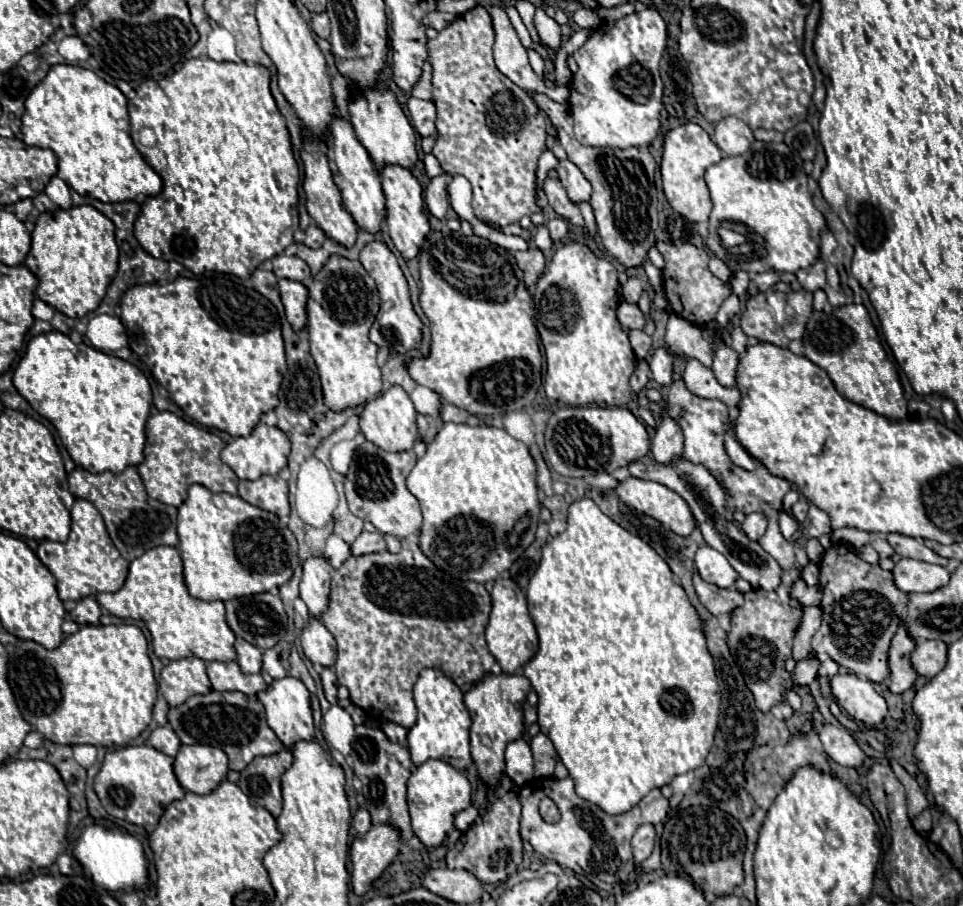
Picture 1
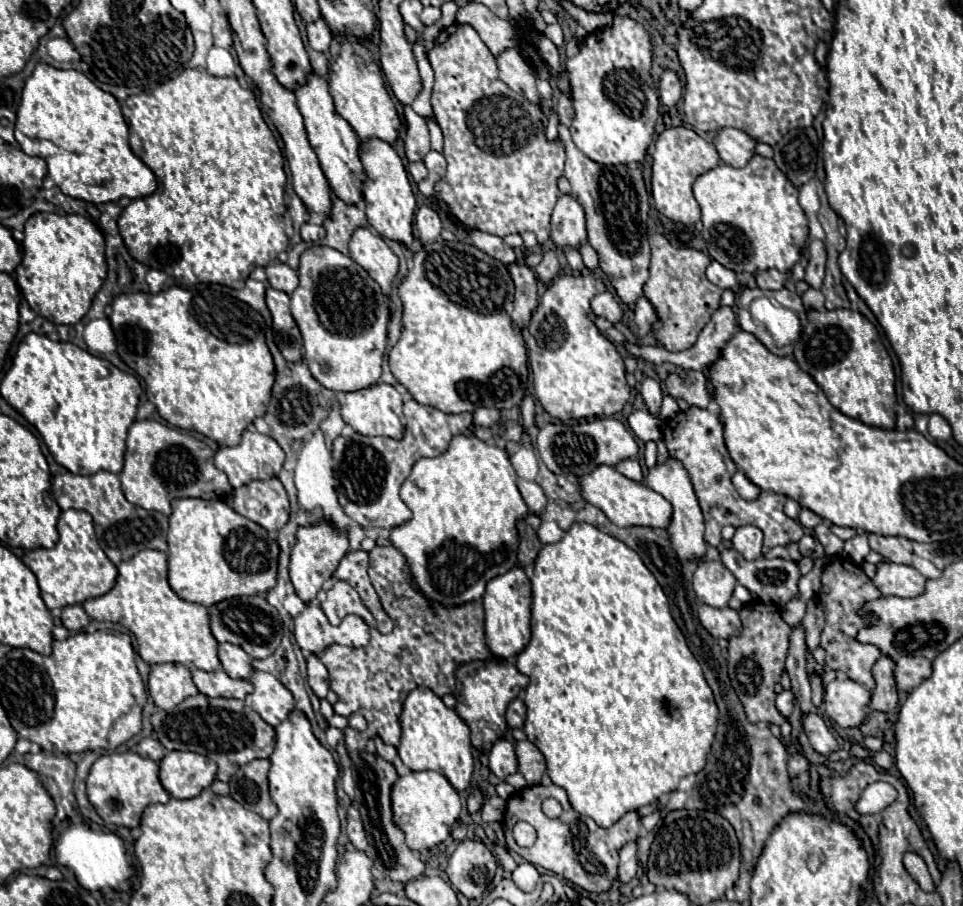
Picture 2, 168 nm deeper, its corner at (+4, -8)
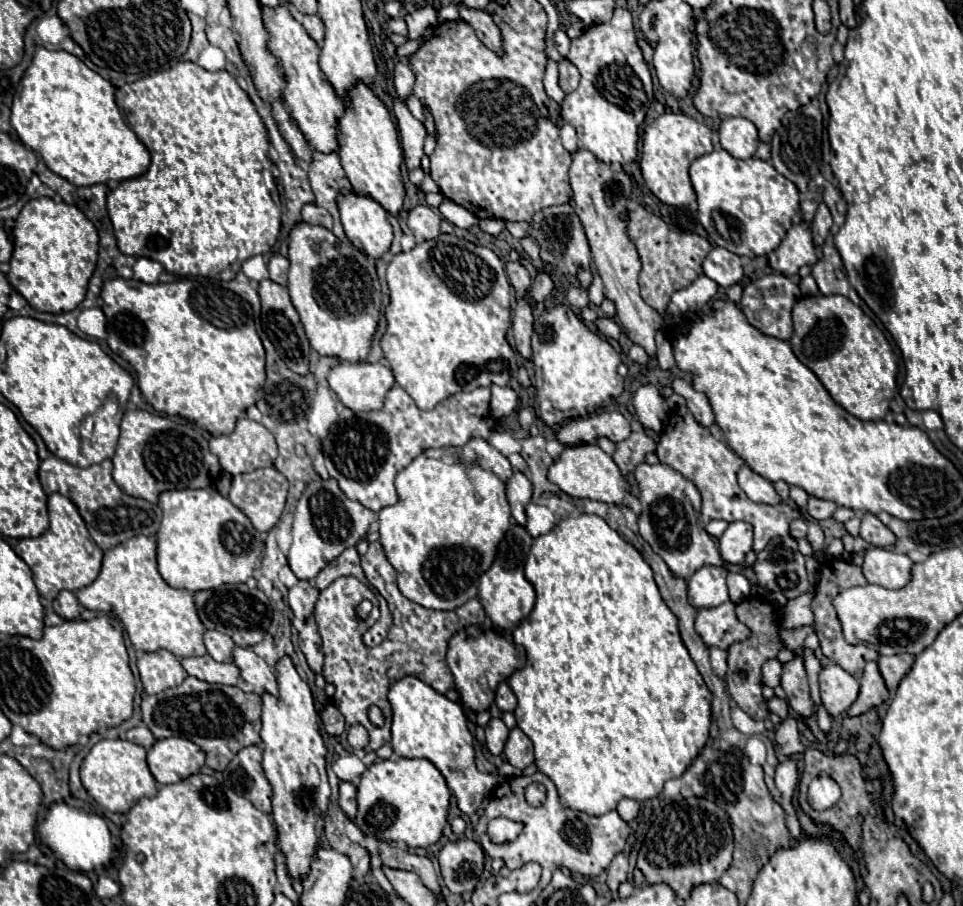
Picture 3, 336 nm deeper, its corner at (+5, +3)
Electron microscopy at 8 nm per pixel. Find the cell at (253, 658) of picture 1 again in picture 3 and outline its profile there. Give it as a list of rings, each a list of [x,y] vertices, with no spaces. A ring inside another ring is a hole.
[[[206,631],[204,633],[204,645],[210,653],[212,659],[216,661],[232,661],[232,649],[234,649],[234,641],[230,637],[224,637],[224,633],[220,631]]]

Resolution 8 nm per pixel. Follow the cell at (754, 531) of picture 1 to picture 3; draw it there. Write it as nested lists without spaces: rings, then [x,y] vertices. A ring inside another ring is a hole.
[[[744,521],[730,523],[724,535],[718,539],[718,551],[722,561],[740,563],[744,555],[752,549],[752,527]]]

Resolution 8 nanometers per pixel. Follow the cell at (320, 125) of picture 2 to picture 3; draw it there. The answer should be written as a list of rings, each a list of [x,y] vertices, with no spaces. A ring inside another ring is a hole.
[[[280,3],[276,7],[260,5],[262,9],[262,21],[264,29],[268,31],[268,51],[276,57],[278,65],[286,73],[286,85],[282,89],[282,99],[286,103],[286,109],[290,111],[292,119],[304,133],[304,137],[322,153],[336,151],[336,117],[340,117],[340,109],[344,109],[344,103],[336,95],[334,87],[322,73],[318,65],[320,47],[316,41],[306,33],[306,29],[292,17],[290,7],[286,3]]]

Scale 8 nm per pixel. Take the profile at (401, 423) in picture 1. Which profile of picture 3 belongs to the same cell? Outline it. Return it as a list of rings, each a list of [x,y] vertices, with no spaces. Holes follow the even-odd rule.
[[[340,361],[330,369],[328,383],[348,409],[372,411],[384,403],[384,393],[394,385],[394,375],[382,363]]]

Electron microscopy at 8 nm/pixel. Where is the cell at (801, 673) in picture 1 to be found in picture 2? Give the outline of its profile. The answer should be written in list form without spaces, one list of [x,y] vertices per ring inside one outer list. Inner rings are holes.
[[[783,690],[777,694],[777,710],[783,714],[783,716],[789,716],[791,710],[793,710],[793,704],[795,704],[795,694],[791,690]]]

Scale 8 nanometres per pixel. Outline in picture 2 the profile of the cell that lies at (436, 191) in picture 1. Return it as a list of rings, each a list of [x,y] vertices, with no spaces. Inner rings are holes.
[[[421,206],[415,214],[415,226],[419,230],[419,238],[423,244],[435,242],[437,236],[441,234],[441,218],[433,206]]]

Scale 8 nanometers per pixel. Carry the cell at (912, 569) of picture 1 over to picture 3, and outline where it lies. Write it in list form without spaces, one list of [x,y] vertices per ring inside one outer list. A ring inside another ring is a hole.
[[[868,547],[864,553],[862,573],[868,583],[876,583],[886,589],[900,589],[908,583],[910,569],[912,561],[904,553],[880,547]]]

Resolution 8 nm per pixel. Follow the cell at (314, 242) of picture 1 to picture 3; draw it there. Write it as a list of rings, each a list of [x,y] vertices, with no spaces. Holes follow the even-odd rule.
[[[304,205],[302,207],[302,219],[310,225],[322,225],[326,229],[332,229],[332,217],[326,209],[318,205]]]

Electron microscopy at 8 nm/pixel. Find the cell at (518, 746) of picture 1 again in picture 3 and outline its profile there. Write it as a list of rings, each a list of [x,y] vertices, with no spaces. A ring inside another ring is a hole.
[[[492,717],[490,723],[484,729],[486,733],[486,747],[490,749],[492,755],[502,755],[504,751],[504,741],[508,739],[508,727],[502,723],[500,717]]]

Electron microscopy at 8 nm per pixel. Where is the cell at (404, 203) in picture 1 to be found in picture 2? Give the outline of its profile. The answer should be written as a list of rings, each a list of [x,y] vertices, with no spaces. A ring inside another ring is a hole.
[[[371,140],[367,144],[361,144],[359,150],[361,150],[363,168],[367,172],[367,180],[363,186],[363,202],[365,202],[365,214],[371,228],[375,228],[383,238],[411,246],[413,216],[417,210],[417,202],[415,202],[415,194],[401,158],[397,156],[391,144],[385,144],[381,140]]]

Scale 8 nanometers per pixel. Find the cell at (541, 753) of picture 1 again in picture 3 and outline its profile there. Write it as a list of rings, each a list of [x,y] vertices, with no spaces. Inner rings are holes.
[[[514,727],[510,731],[510,737],[508,737],[506,747],[504,747],[504,757],[510,765],[514,765],[518,769],[524,769],[534,761],[532,741],[518,727]]]

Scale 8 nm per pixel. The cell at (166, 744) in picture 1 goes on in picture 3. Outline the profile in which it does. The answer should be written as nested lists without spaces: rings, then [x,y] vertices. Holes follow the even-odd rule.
[[[138,725],[138,727],[130,729],[130,731],[126,731],[126,739],[136,743],[136,745],[142,745],[144,749],[150,749],[154,745],[154,741],[156,741],[146,725]]]

